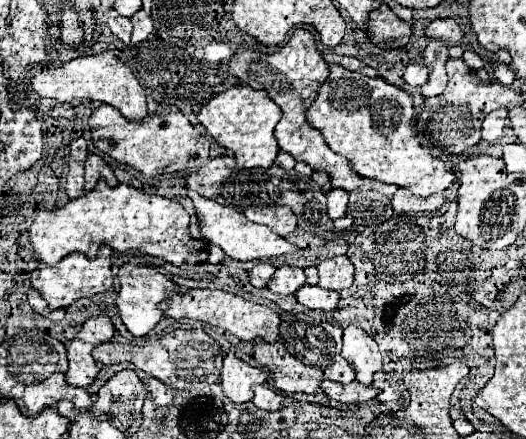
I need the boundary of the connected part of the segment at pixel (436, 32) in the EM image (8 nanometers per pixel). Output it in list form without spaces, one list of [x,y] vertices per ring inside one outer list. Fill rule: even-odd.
[[[435,19],[427,29],[425,35],[429,39],[441,39],[445,41],[445,45],[455,45],[461,41],[463,33],[459,29],[459,25],[453,19]]]

